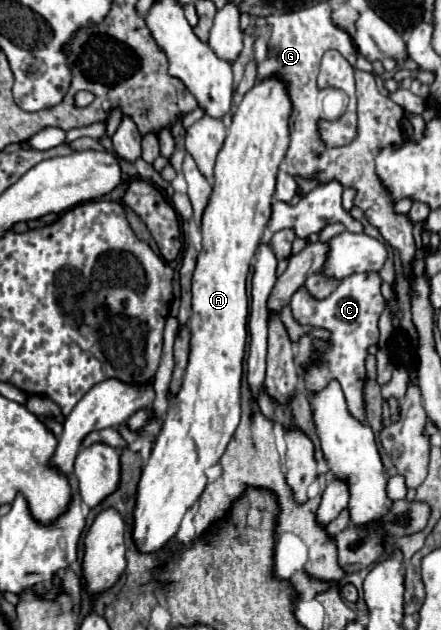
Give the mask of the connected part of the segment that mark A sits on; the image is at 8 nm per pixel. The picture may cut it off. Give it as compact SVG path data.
M266 79L254 85L242 99L234 115L226 141L218 153L214 169L214 189L202 217L202 251L192 277L192 317L190 317L190 359L184 383L172 407L164 417L162 431L152 447L150 459L142 471L136 507L132 541L140 553L160 553L178 533L186 511L200 499L206 489L206 469L216 465L224 455L240 421L240 381L243 377L246 323L248 323L248 295L246 277L250 273L252 257L262 241L264 229L272 215L272 195L276 191L276 173L288 151L288 117L292 105L286 87L278 79Z

